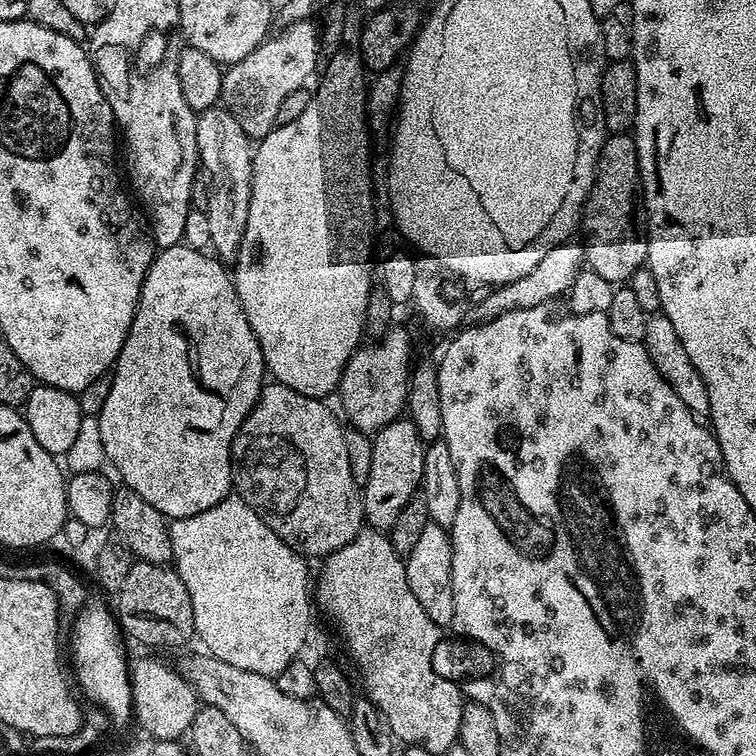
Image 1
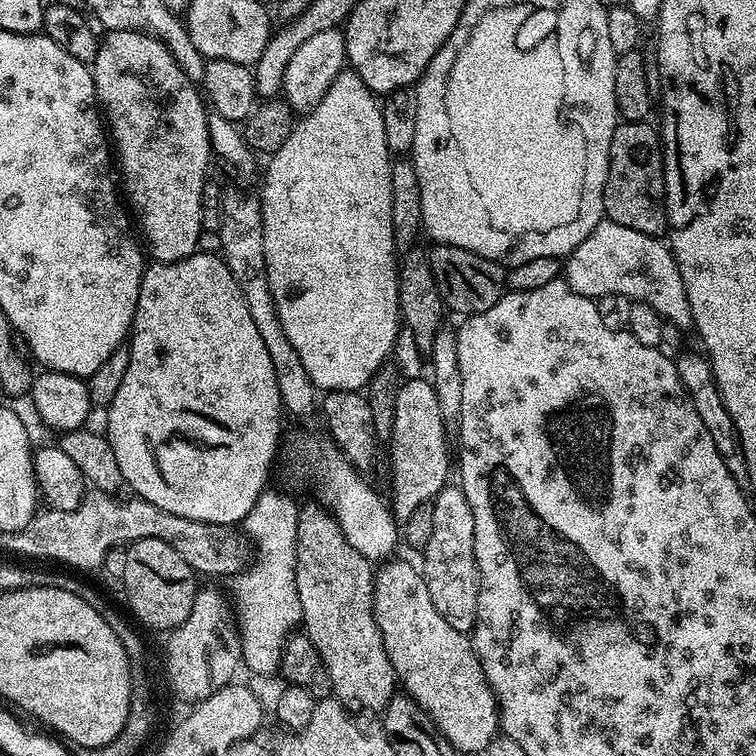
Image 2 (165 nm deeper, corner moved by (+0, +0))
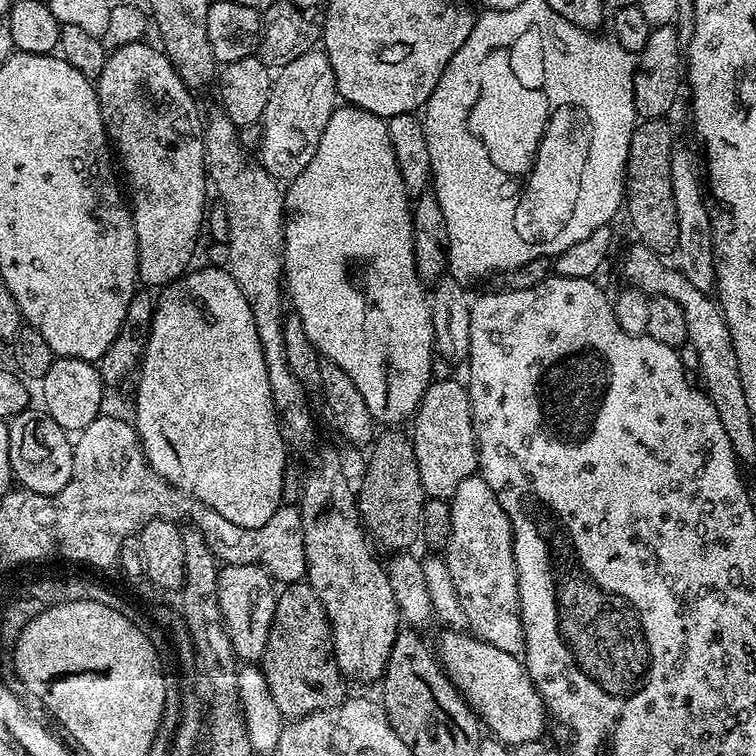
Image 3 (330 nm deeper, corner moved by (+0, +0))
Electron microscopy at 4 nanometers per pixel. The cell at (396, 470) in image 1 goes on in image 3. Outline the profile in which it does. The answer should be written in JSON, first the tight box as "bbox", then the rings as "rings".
{"bbox":[410,379,477,500],"rings":[[[433,379],[410,421],[410,435],[414,458],[418,462],[418,478],[422,478],[422,486],[431,499],[448,500],[454,490],[458,490],[458,486],[477,471],[470,398],[467,387],[461,381],[459,384],[456,380]]]}

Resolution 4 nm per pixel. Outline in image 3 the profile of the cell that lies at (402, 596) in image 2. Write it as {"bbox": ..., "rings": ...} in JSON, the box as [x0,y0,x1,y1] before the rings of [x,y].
{"bbox":[438,630,550,746],"rings":[[[444,630],[441,633],[440,652],[438,648],[440,666],[448,675],[448,681],[455,686],[457,693],[463,696],[464,703],[476,713],[479,723],[487,731],[489,728],[492,731],[489,733],[495,739],[509,746],[541,739],[545,735],[544,723],[549,723],[550,717],[545,709],[544,700],[538,694],[534,682],[528,677],[521,657],[515,652],[498,650],[498,646],[490,646],[479,636],[464,630]]]}

